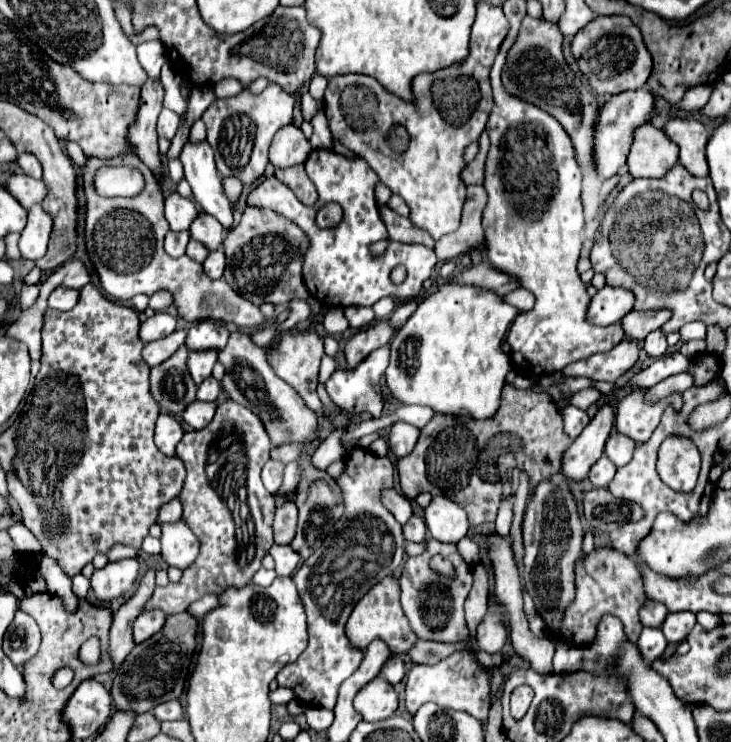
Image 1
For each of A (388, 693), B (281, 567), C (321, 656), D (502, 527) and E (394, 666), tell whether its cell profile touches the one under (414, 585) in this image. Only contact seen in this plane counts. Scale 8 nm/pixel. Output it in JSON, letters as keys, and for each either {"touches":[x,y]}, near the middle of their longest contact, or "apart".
{"A":"apart","B":"apart","C":{"touches":[402,565]},"D":"apart","E":"apart"}

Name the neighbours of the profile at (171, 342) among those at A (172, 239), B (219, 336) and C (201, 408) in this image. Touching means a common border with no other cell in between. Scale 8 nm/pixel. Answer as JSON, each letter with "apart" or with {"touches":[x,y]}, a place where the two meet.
{"A":"apart","B":{"touches":[186,336]},"C":"apart"}

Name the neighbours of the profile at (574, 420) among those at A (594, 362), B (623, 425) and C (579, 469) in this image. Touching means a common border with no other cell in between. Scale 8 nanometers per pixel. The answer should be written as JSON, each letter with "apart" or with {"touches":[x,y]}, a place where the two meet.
{"A":"apart","B":"apart","C":{"touches":[582,430]}}

